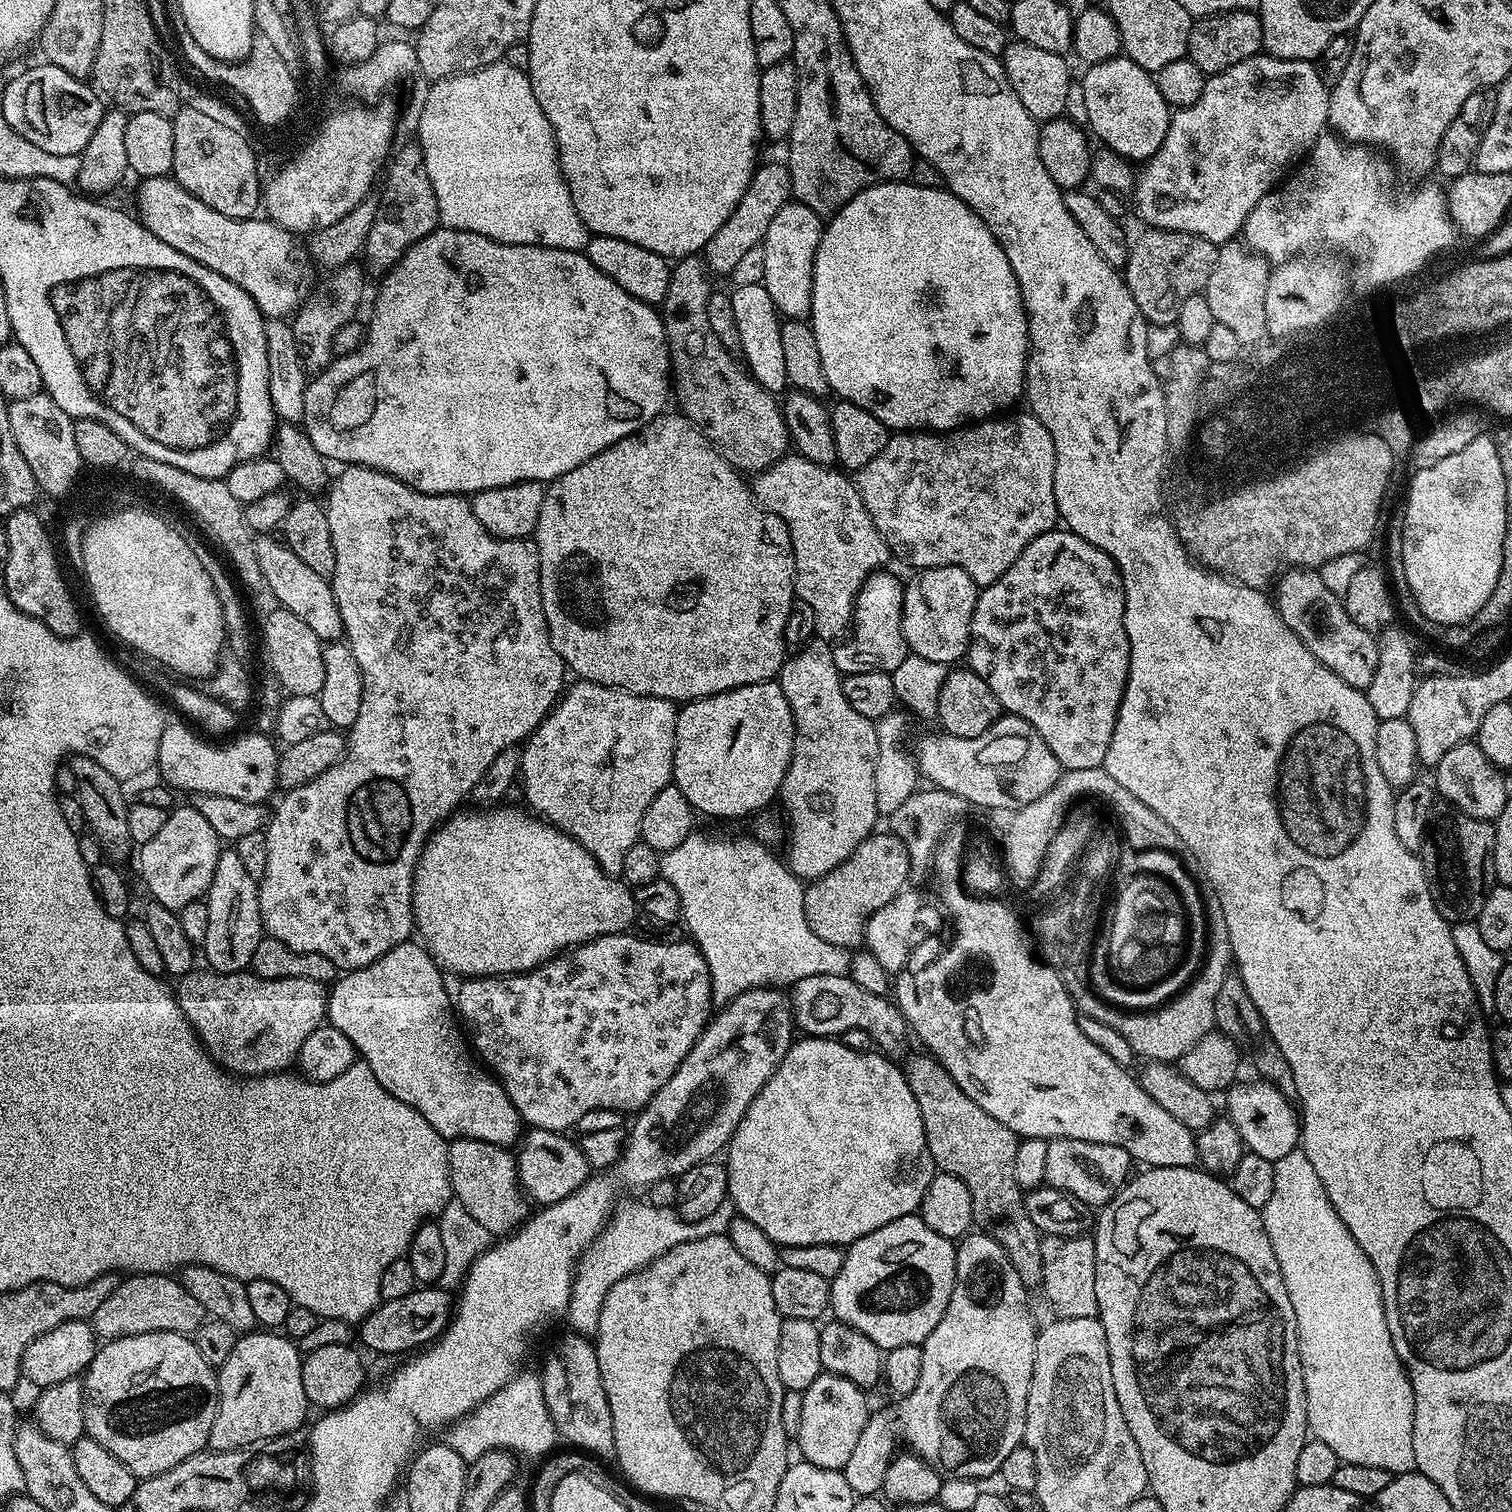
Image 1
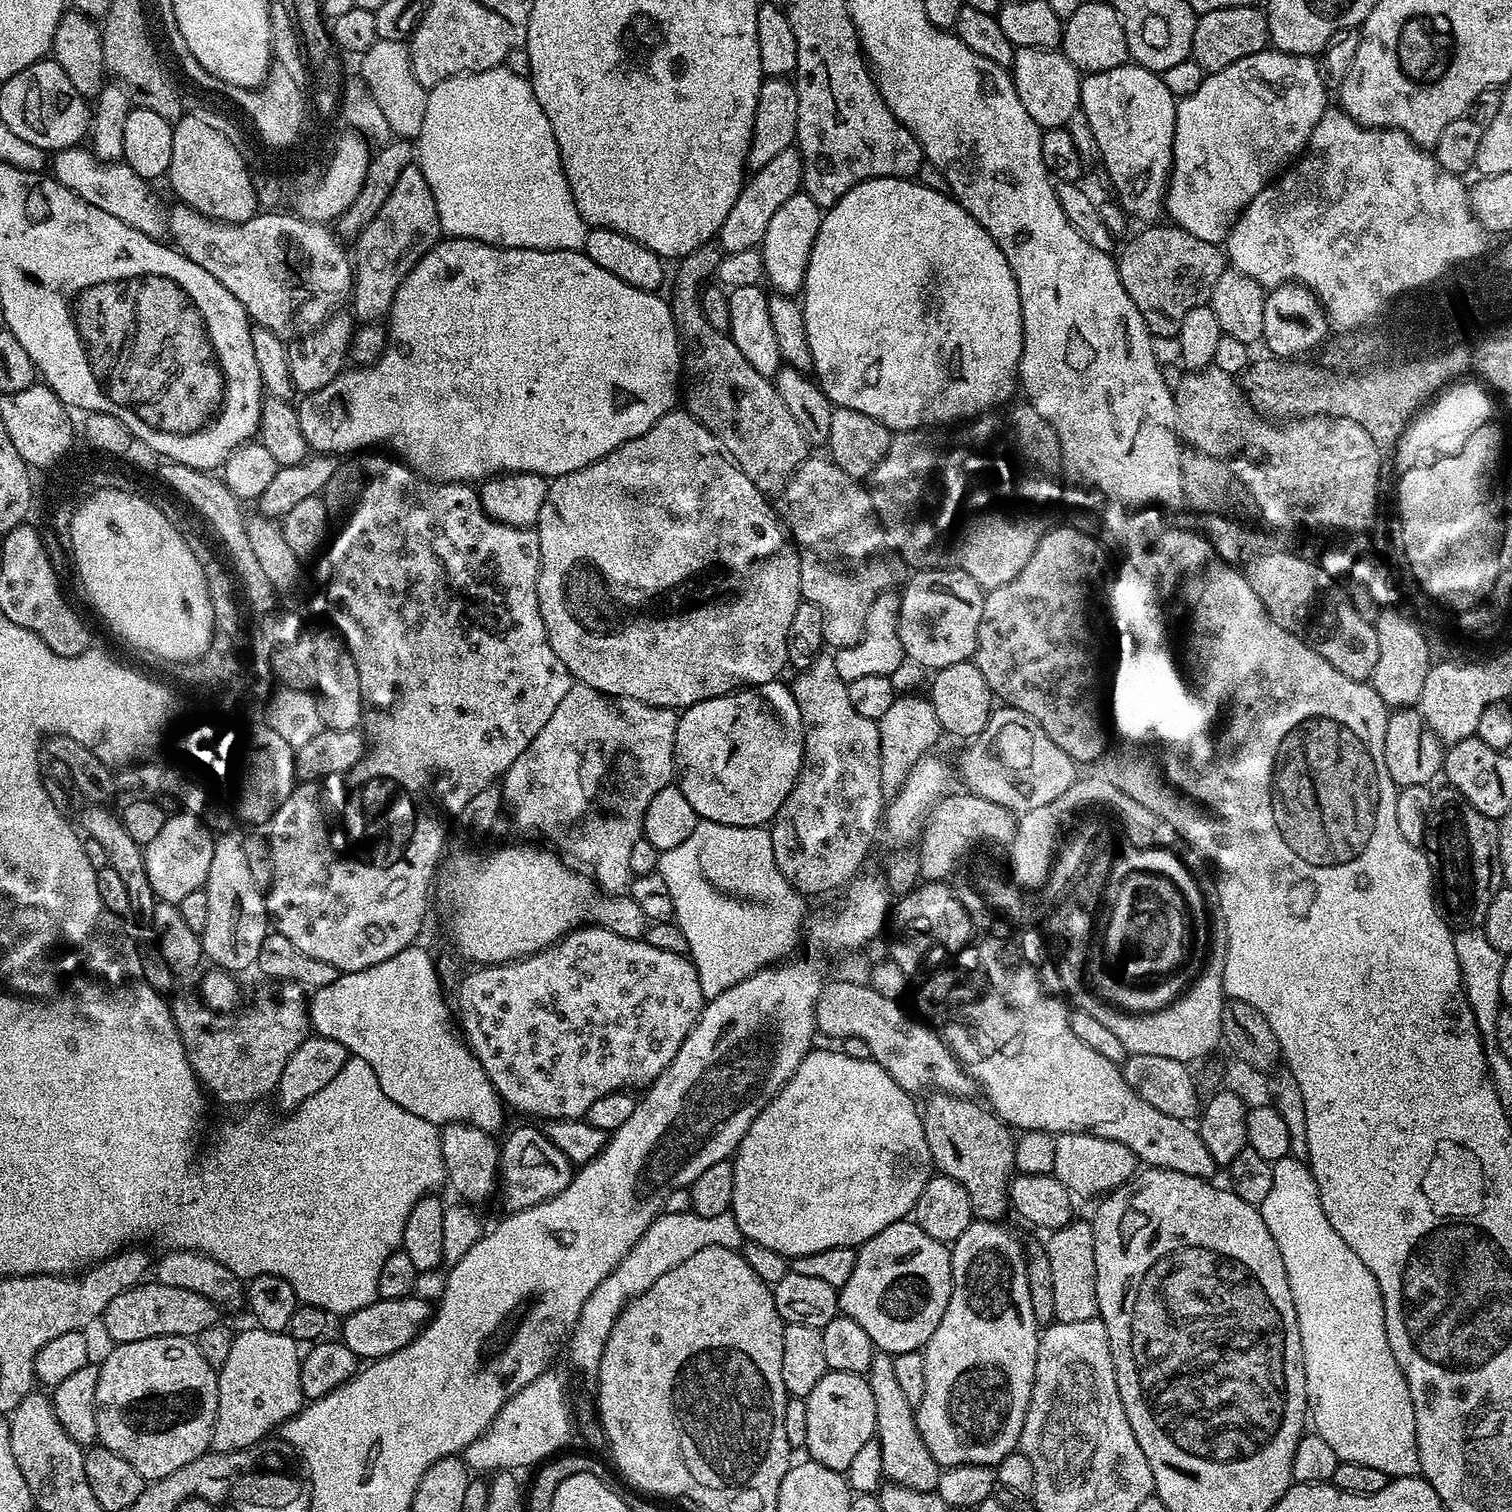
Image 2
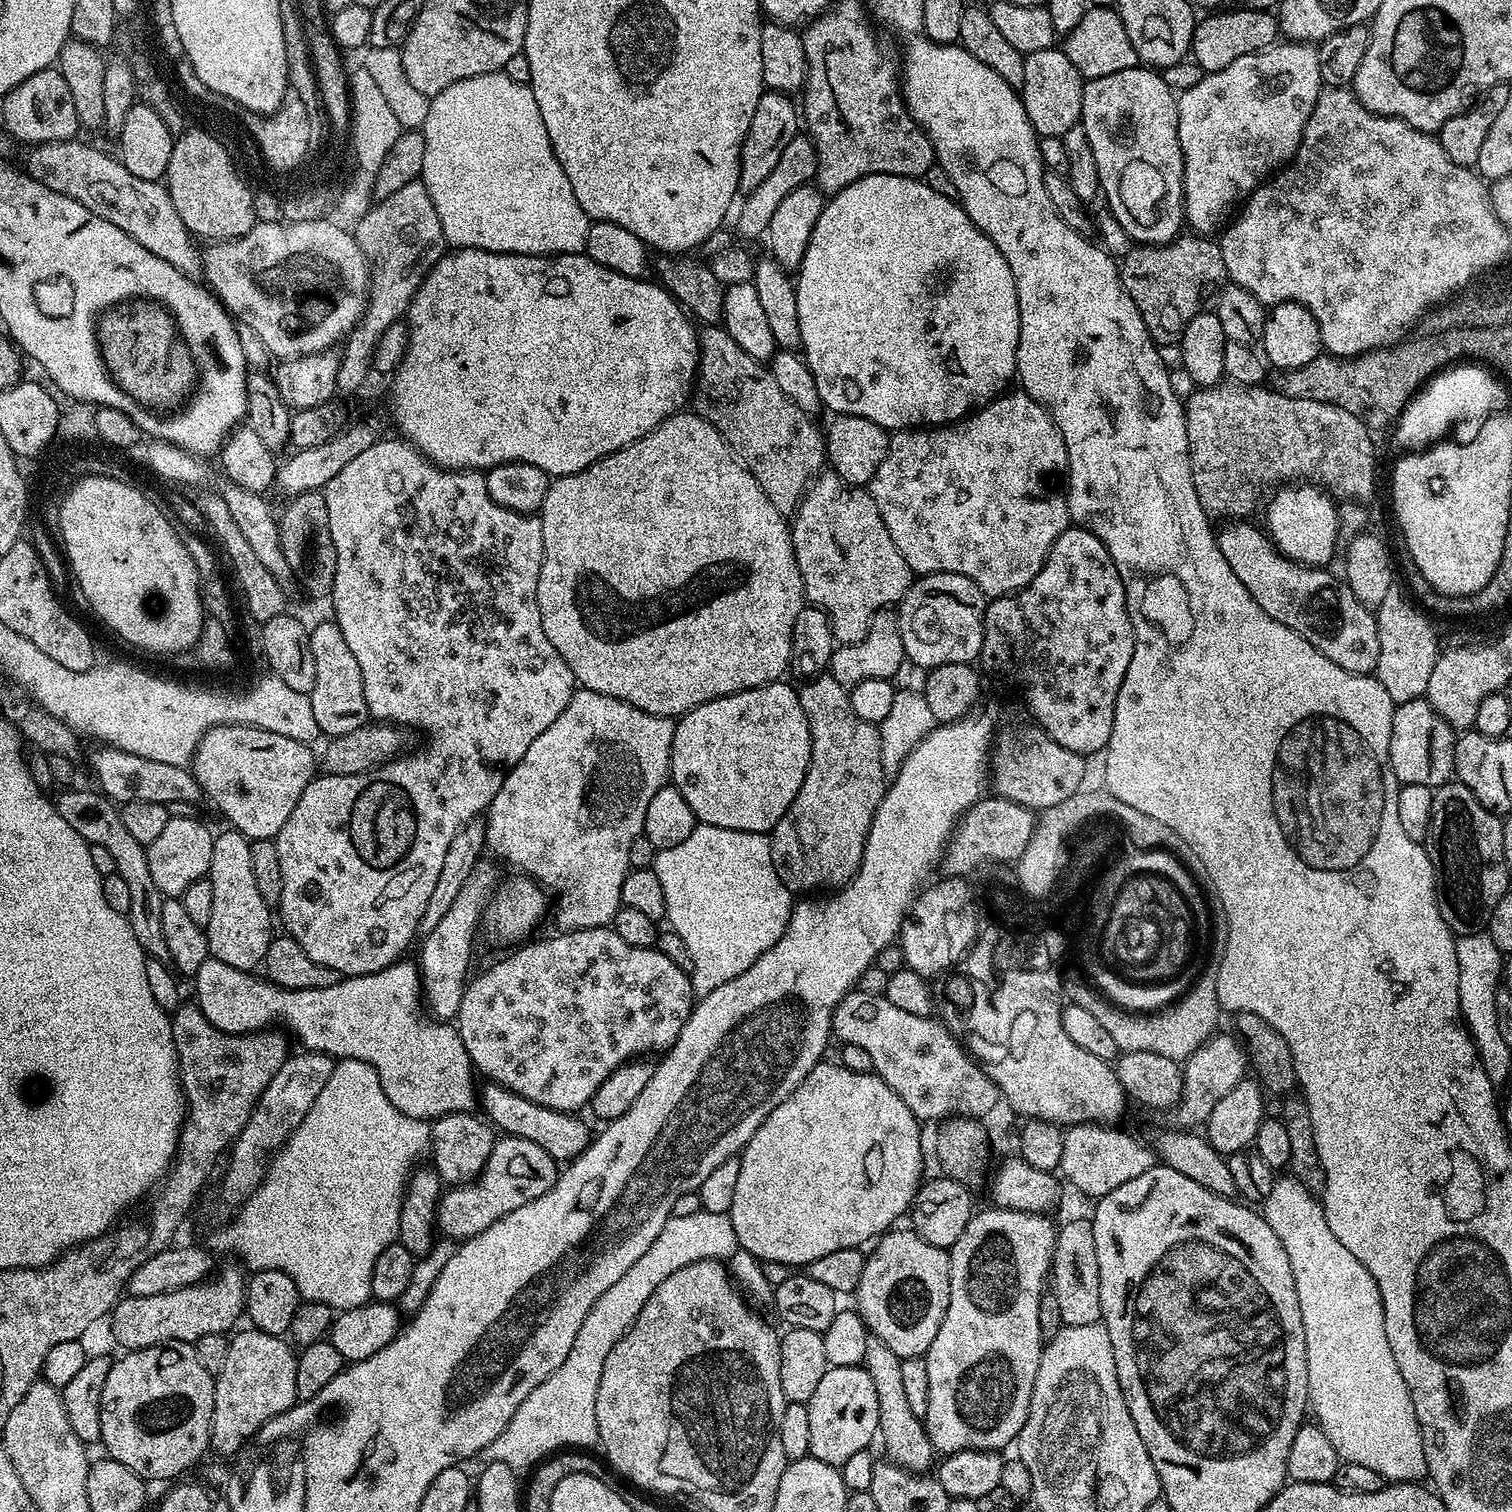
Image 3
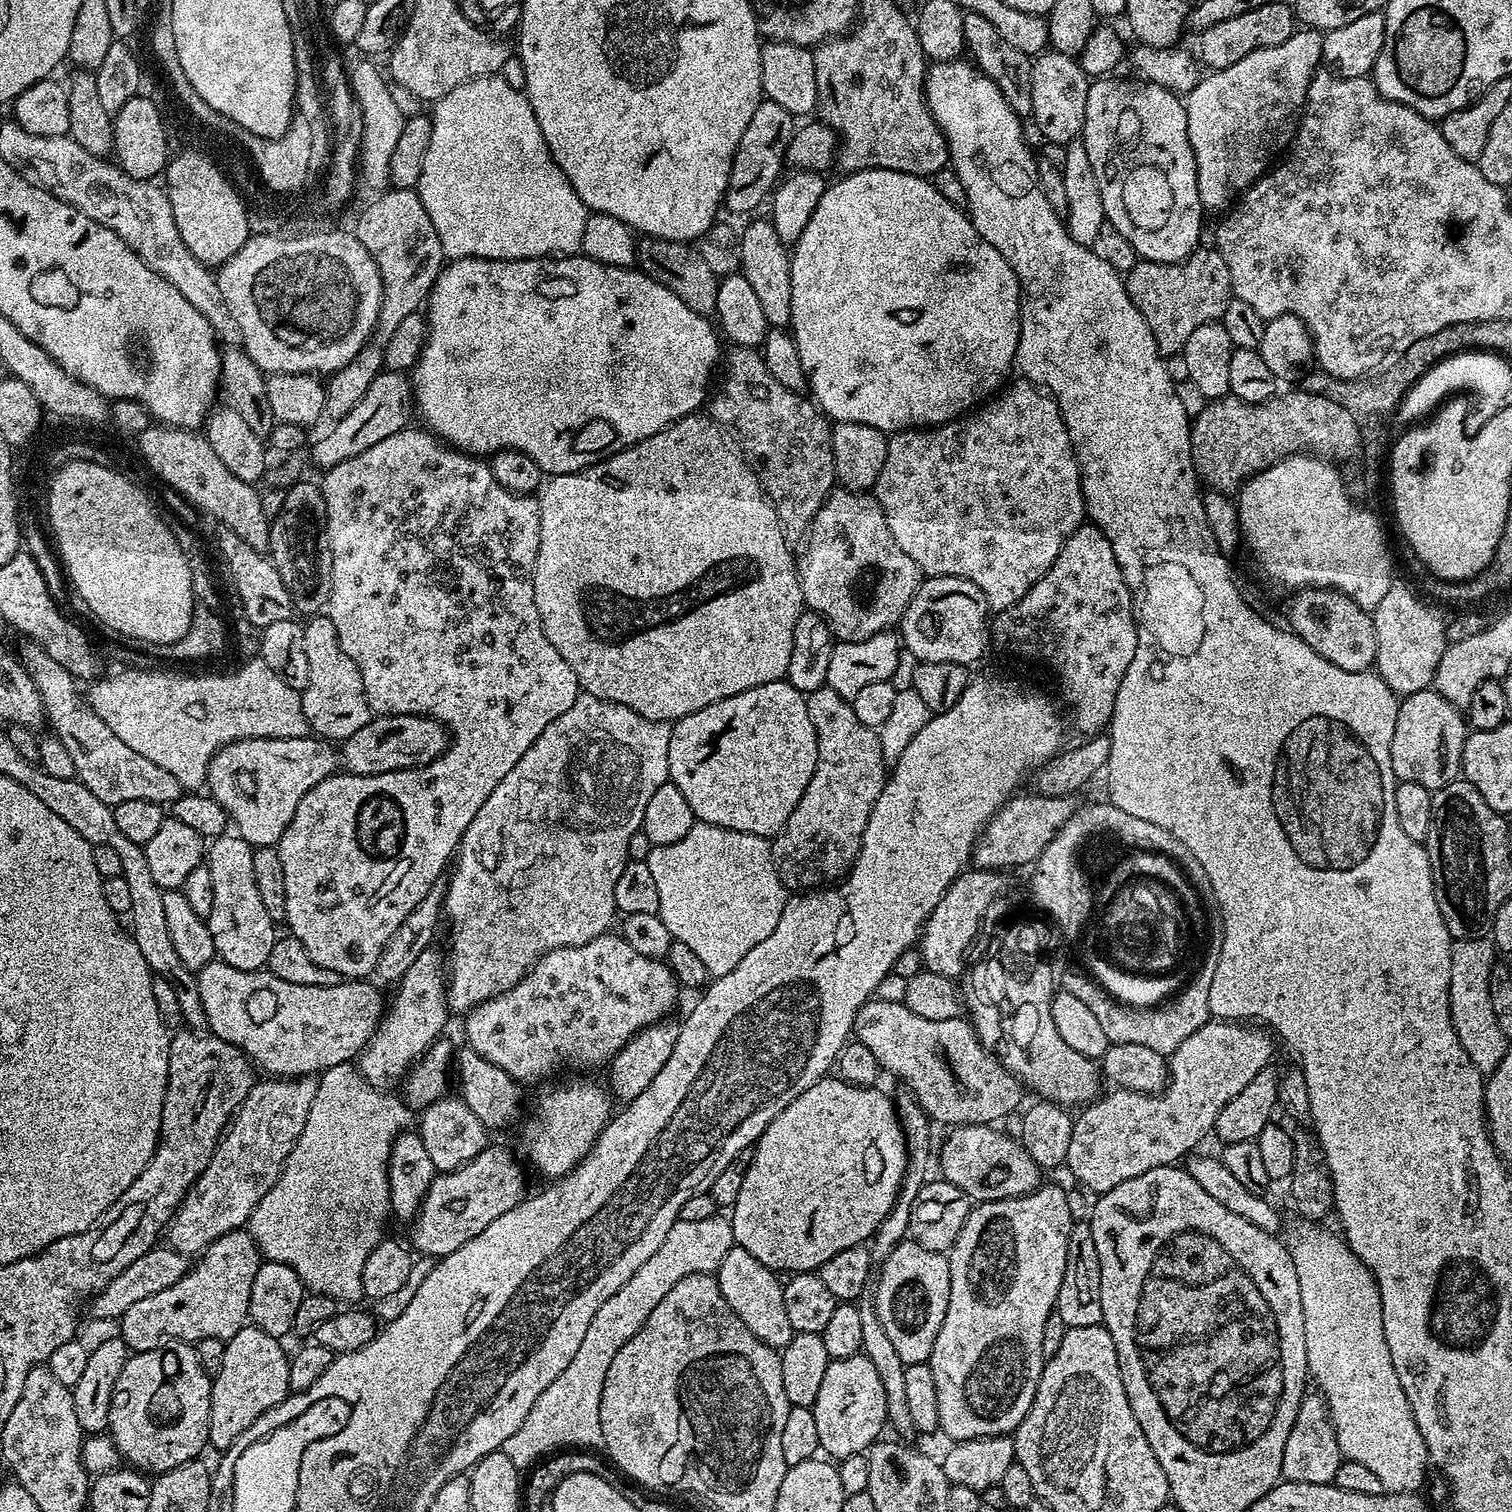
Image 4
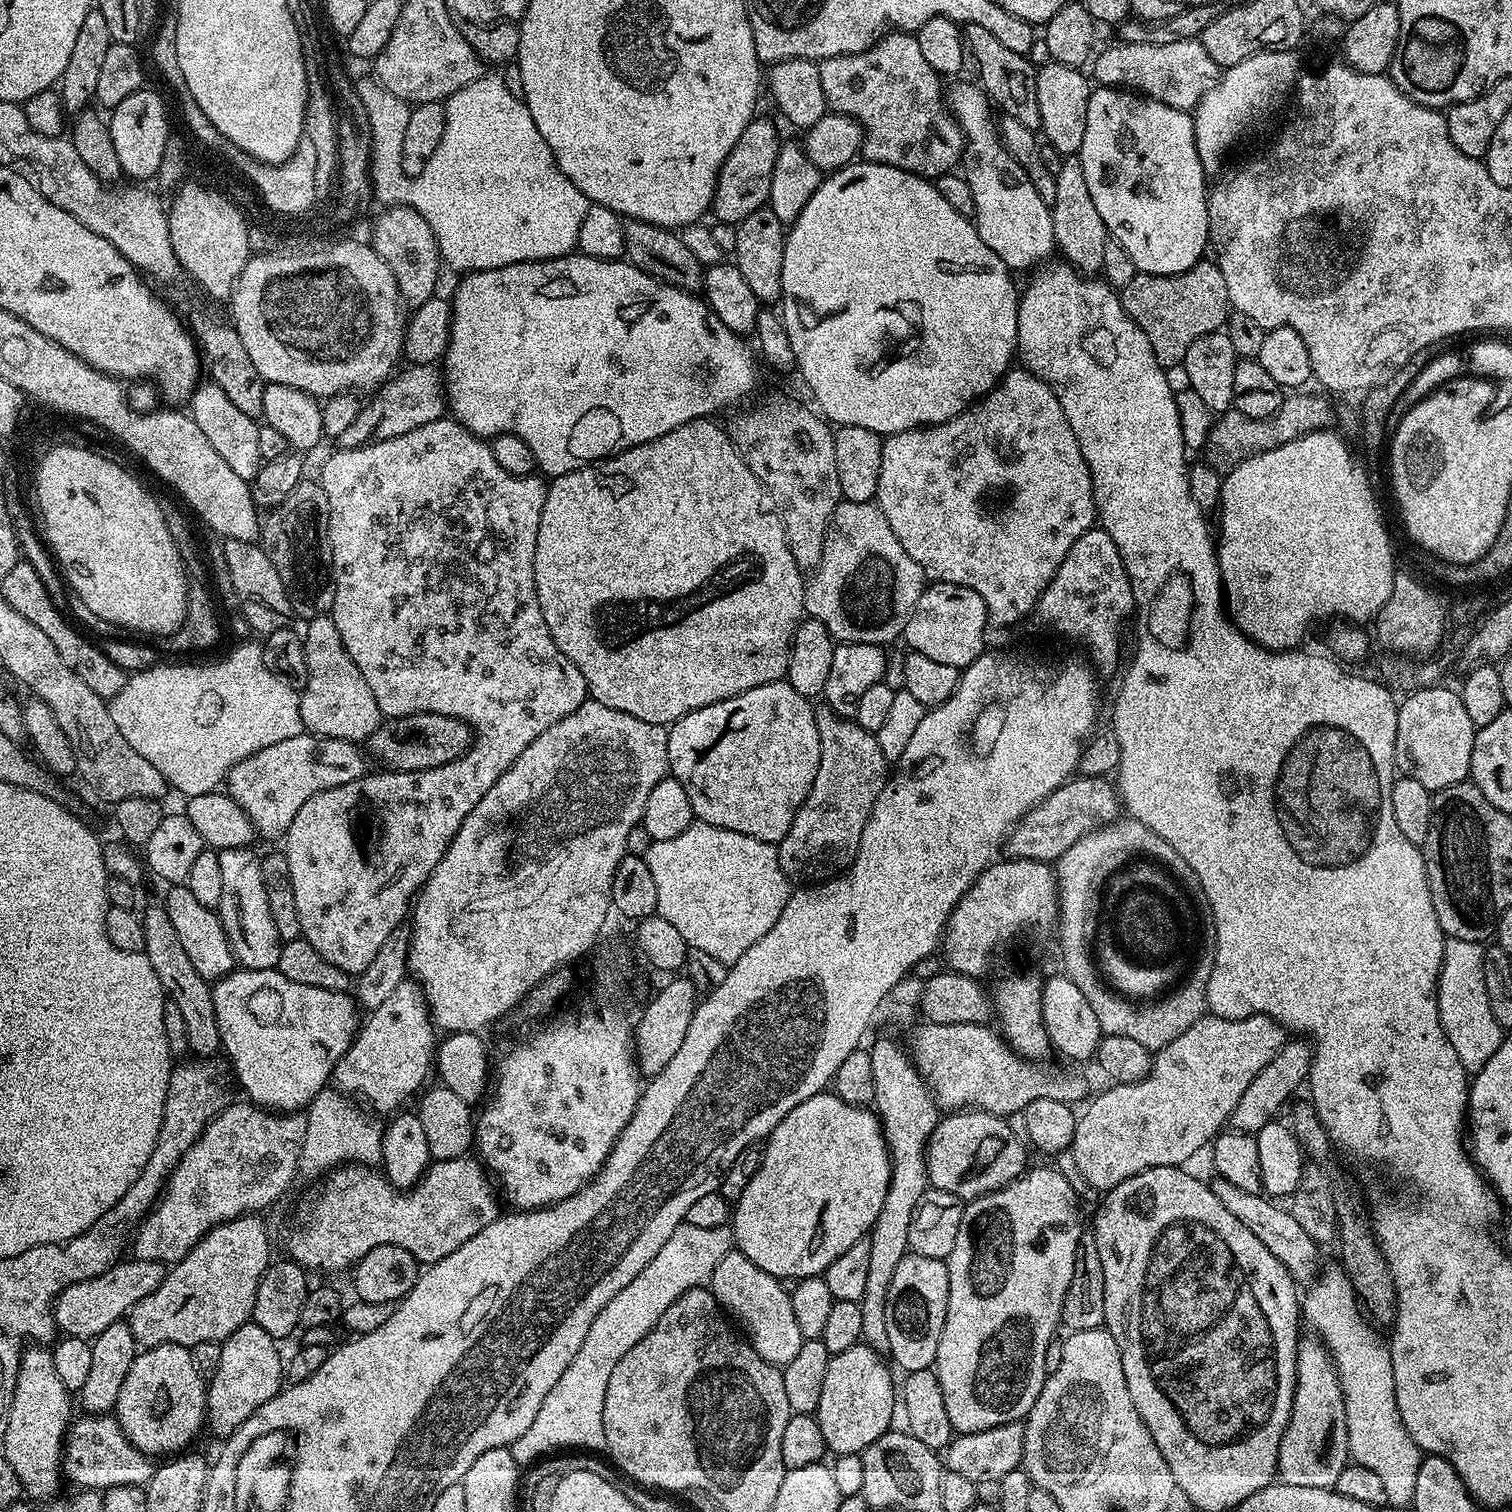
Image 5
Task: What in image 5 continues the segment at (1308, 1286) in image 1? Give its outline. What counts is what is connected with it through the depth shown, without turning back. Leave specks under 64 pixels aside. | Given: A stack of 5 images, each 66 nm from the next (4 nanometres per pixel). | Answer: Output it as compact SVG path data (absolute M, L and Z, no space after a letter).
M1340 1266L1327 1268L1303 1293L1302 1316L1307 1327L1309 1324L1312 1327L1309 1329L1320 1337L1340 1376L1340 1389L1346 1406L1348 1455L1381 1480L1391 1507L1411 1505L1422 1453L1398 1414L1392 1353L1385 1337L1383 1340L1375 1332L1377 1329L1366 1315L1348 1273Z

